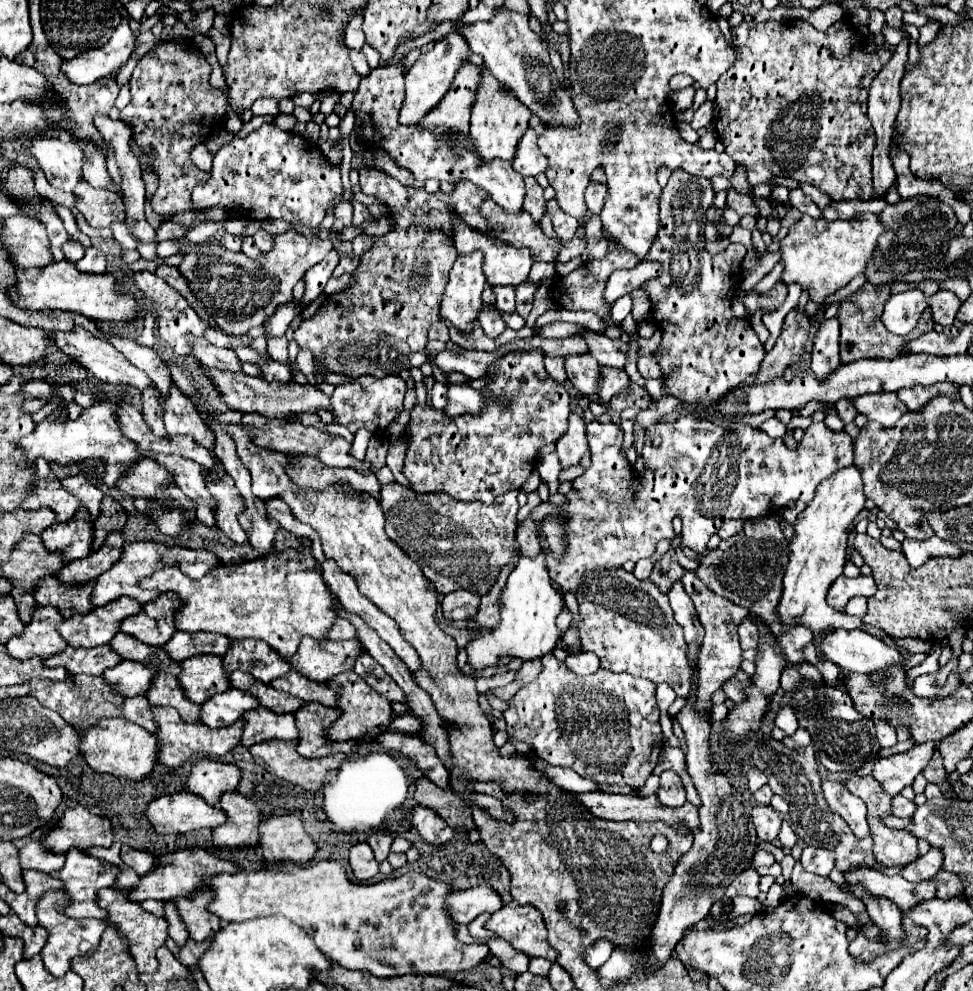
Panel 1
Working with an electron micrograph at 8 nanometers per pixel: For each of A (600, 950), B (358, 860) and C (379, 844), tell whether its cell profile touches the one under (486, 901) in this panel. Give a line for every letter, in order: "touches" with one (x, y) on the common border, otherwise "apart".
A: apart
B: apart
C: apart

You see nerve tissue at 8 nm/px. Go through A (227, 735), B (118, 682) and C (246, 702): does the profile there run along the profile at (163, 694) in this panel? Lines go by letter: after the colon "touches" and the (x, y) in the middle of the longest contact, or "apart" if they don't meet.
A: touches (178, 712)
B: touches (151, 682)
C: touches (199, 713)

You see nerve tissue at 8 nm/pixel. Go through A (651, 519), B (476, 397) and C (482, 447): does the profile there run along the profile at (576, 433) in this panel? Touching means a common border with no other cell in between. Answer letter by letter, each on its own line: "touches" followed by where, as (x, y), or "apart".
A: touches (586, 437)
B: apart
C: touches (566, 428)

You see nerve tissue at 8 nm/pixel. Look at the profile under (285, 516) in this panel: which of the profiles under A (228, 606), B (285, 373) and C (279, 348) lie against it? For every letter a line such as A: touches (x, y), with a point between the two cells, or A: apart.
A: touches (313, 556)
B: apart
C: apart

